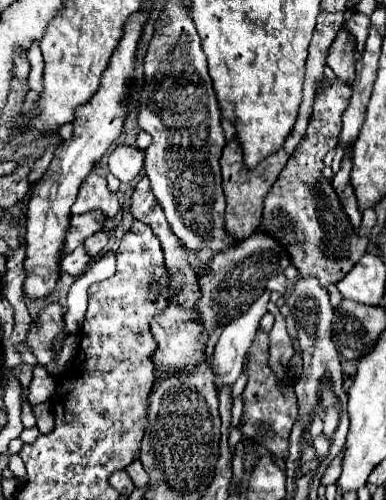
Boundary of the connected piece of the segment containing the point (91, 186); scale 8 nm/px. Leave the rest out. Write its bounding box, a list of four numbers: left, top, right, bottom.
[71,174,119,218]

